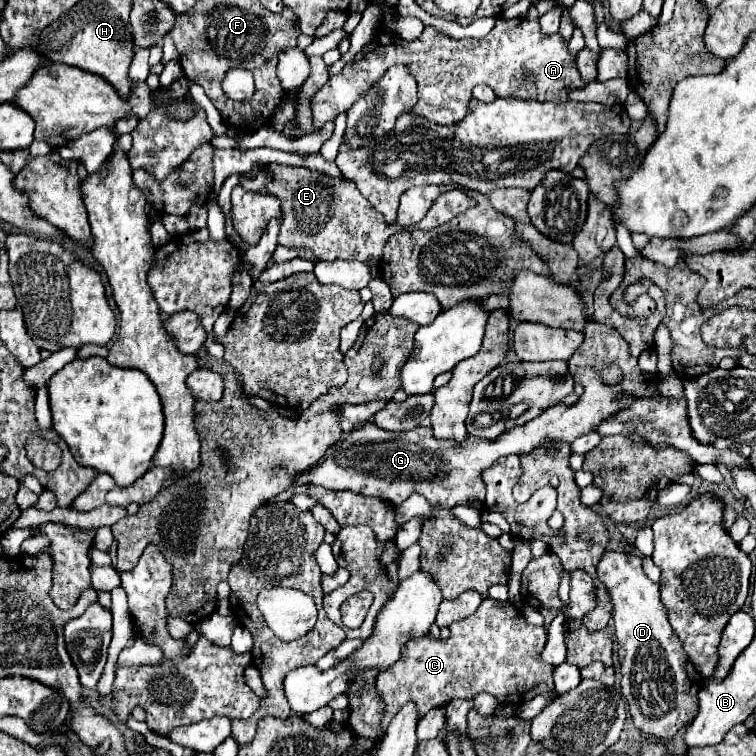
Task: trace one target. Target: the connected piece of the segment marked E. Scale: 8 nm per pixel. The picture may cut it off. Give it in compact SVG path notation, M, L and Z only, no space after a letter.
M270 164L268 172L268 194L280 198L284 224L278 236L278 244L286 248L306 248L316 260L368 260L382 258L384 242L400 232L400 226L386 224L384 216L376 212L368 200L356 190L356 186L344 178L328 178L322 172Z

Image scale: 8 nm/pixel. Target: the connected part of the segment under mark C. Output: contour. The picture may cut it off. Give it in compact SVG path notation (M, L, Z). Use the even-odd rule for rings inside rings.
M486 598L472 616L450 626L450 638L410 640L402 660L376 676L376 690L384 702L382 728L406 702L414 702L422 718L432 708L460 698L472 700L480 692L494 696L500 704L520 704L522 698L552 694L552 672L548 664L540 662L544 642L546 630L542 626L528 624L510 602Z

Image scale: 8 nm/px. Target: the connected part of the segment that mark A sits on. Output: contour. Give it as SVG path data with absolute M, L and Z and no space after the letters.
M496 18L496 26L484 38L464 38L452 40L438 34L432 26L426 26L422 36L414 42L390 36L378 40L378 36L368 44L368 50L360 58L352 60L342 68L338 76L332 76L324 88L312 98L312 116L316 126L336 120L340 112L346 112L360 96L368 94L368 88L384 76L384 72L394 66L404 64L412 72L418 84L418 102L410 110L414 116L424 116L442 126L460 122L468 112L468 102L472 98L472 88L476 84L490 86L500 98L522 98L522 100L552 100L566 102L568 92L582 88L580 74L574 66L574 56L568 54L566 44L560 34L542 36L540 24L526 18Z

